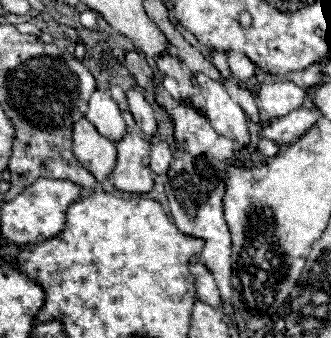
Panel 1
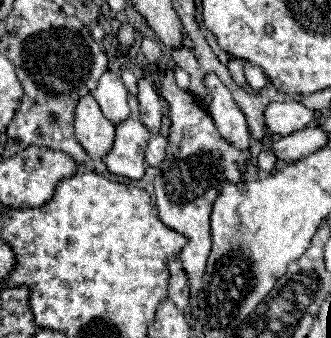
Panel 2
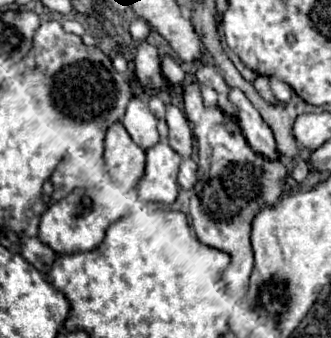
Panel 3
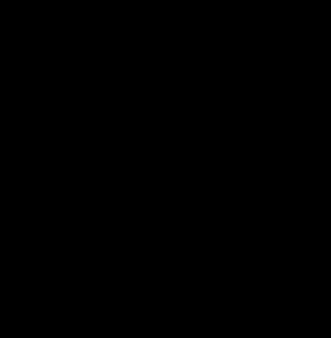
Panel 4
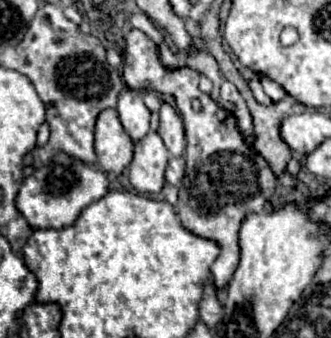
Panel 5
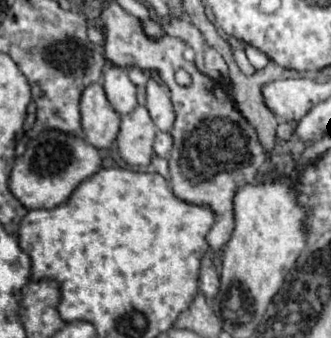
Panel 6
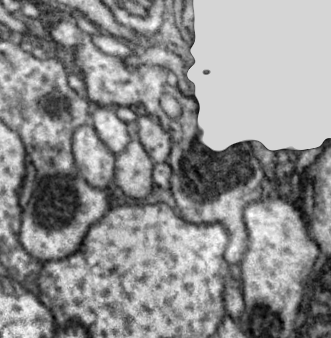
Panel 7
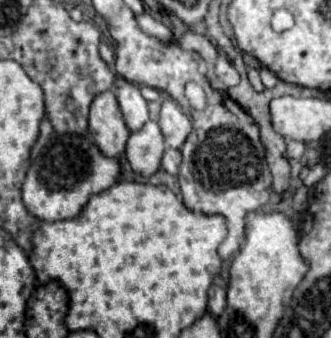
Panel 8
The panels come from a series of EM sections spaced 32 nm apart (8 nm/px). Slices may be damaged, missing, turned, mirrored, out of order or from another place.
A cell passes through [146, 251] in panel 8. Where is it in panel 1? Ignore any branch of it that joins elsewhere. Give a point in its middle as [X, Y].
[118, 276]

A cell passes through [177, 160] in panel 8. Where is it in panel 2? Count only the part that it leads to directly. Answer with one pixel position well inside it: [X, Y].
[157, 153]

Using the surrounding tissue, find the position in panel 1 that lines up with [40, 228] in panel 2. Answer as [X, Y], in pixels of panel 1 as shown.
[62, 258]

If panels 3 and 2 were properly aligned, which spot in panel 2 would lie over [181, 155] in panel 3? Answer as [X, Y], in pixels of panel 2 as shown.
[151, 132]

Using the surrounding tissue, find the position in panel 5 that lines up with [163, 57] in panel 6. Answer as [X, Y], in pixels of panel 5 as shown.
[179, 85]

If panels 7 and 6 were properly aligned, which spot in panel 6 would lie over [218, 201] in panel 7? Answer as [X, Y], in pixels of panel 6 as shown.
[213, 181]

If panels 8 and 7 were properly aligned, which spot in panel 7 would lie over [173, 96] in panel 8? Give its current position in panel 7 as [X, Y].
[149, 112]

